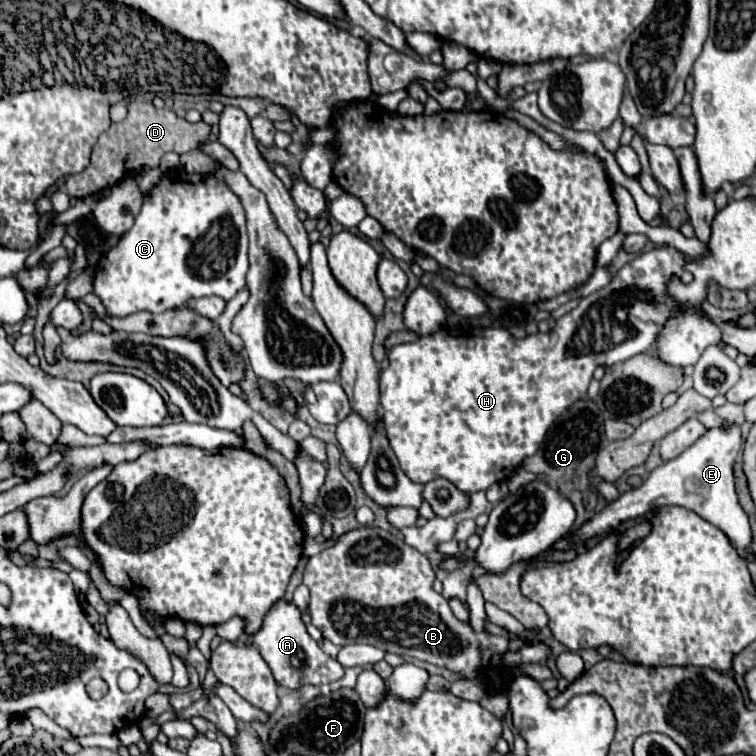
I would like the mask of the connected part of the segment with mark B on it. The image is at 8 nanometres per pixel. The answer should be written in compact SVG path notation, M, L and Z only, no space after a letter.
M362 526L342 534L332 548L310 556L304 568L304 584L310 588L308 612L312 616L312 624L326 640L338 646L354 642L370 644L384 652L406 654L436 666L450 668L466 678L474 678L480 670L480 648L490 648L498 654L504 654L508 652L508 640L504 636L488 636L484 632L474 634L470 624L456 620L444 596L434 592L434 580L434 570L424 554L408 546L404 540L398 540L390 532L372 526Z

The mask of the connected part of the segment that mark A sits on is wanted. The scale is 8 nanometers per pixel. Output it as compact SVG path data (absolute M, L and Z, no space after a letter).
M278 600L270 608L268 616L264 618L262 630L256 632L256 634L246 634L244 621L238 616L230 619L226 624L216 626L216 630L218 630L218 636L222 640L252 642L260 650L260 654L266 660L266 664L270 666L270 670L272 670L274 680L278 682L278 686L284 686L284 688L290 688L290 690L300 690L302 686L306 686L312 680L312 676L322 666L326 666L326 662L332 660L328 654L324 654L320 650L318 642L310 638L310 634L306 632L306 626L302 624L300 614L302 612L294 604L288 604L284 600Z

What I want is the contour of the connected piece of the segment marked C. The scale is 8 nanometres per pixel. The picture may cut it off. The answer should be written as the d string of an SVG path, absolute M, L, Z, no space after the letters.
M174 172L144 194L142 208L120 242L96 264L94 294L104 302L110 314L128 316L140 310L166 312L190 298L220 296L232 300L242 288L248 272L248 234L242 200L216 174Z

